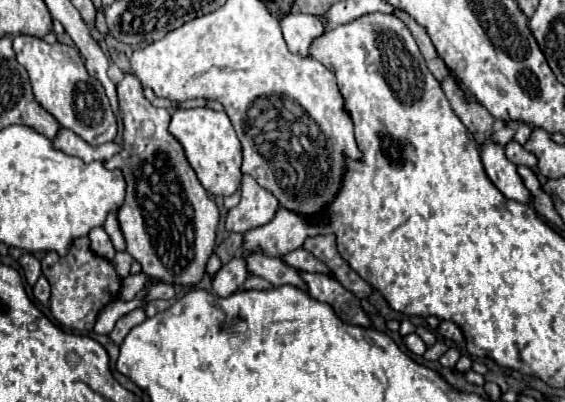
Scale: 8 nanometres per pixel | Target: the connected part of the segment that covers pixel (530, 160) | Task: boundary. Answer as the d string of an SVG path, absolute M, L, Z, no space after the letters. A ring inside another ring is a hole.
M511 141L511 143L505 145L505 157L507 157L511 163L515 163L515 165L527 165L527 167L531 167L531 169L535 169L535 165L537 165L537 159L533 157L533 153L525 151L525 149L523 149L519 143L515 143L515 141Z

